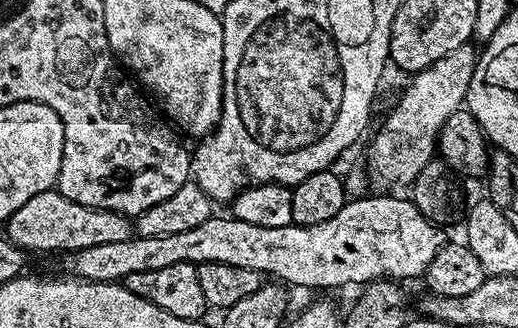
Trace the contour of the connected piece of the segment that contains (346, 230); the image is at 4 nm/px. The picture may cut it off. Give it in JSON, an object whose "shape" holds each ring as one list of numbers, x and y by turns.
{"shape":[[361,194,350,199,343,206,343,210,339,210,339,214,327,218,327,222,319,222,319,226,299,226,295,223,287,226,254,226,251,222,243,222,229,214,214,214,200,226,179,234,163,234,163,238,147,238,134,234,128,236,124,242,87,246,83,250,64,253,65,268,69,271,66,273,78,280,90,280,96,284,116,284,125,281,127,274,160,270,166,266,175,266,175,262,196,265,219,262,227,266,243,266,243,270,255,270,274,281,284,282,286,285,294,284,297,288,341,288,344,284,364,286,371,280,386,278,406,282,405,280,411,279,412,276,424,277,427,266,431,266,431,258,435,258,435,254,439,254,441,247,447,243,447,236,441,233,444,231,425,218,412,199,400,200,399,197,393,196,397,194,369,195]]}

